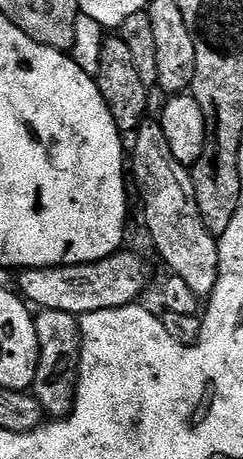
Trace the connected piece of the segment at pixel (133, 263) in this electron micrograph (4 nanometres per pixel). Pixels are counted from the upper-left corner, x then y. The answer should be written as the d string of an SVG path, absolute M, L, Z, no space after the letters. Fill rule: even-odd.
M118 251L82 265L60 265L50 269L26 269L20 274L16 288L30 306L38 310L67 311L74 315L91 311L107 311L134 304L149 281L145 261L133 253Z

